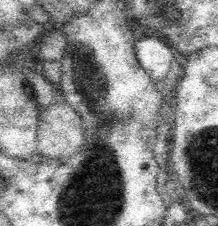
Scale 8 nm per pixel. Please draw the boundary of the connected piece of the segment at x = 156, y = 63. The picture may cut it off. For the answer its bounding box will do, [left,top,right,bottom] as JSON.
[135,37,174,82]

